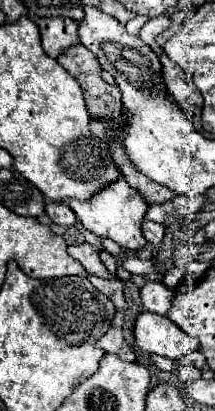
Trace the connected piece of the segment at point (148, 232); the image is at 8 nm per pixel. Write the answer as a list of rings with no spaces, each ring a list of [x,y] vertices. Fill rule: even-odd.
[[[143,222],[143,226],[141,226],[141,230],[143,230],[143,236],[153,244],[153,246],[159,246],[161,242],[163,242],[163,234],[165,234],[165,228],[163,228],[163,224],[157,224],[157,222]]]

